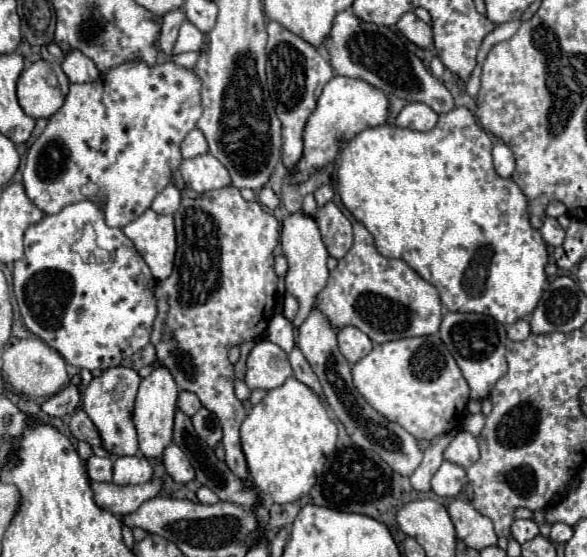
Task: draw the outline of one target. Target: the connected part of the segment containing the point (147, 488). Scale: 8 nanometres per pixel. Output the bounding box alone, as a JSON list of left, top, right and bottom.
[90,480,160,516]

